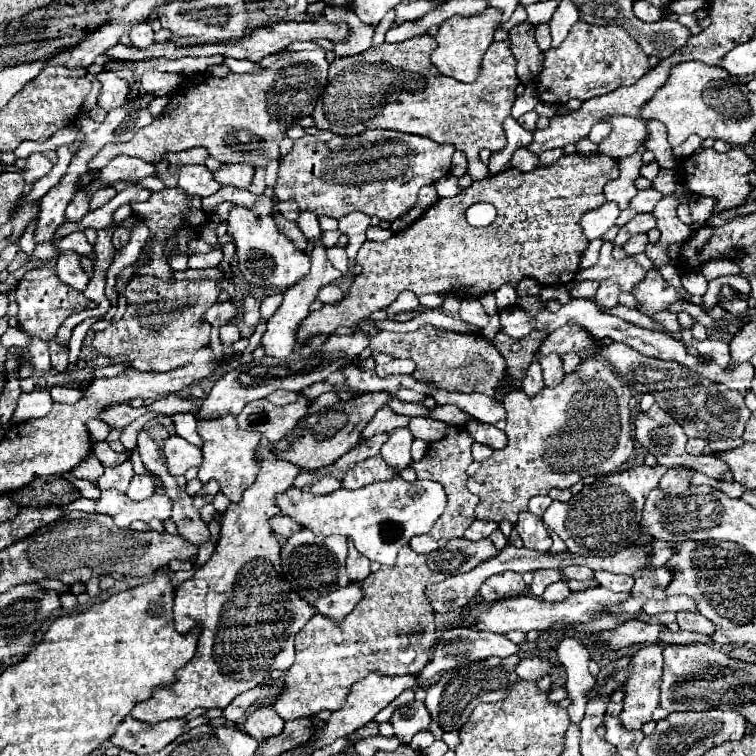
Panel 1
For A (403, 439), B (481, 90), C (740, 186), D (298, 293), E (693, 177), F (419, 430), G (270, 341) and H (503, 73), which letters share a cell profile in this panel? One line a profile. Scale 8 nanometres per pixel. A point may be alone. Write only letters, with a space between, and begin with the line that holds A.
A
B H
C E
D G
F

